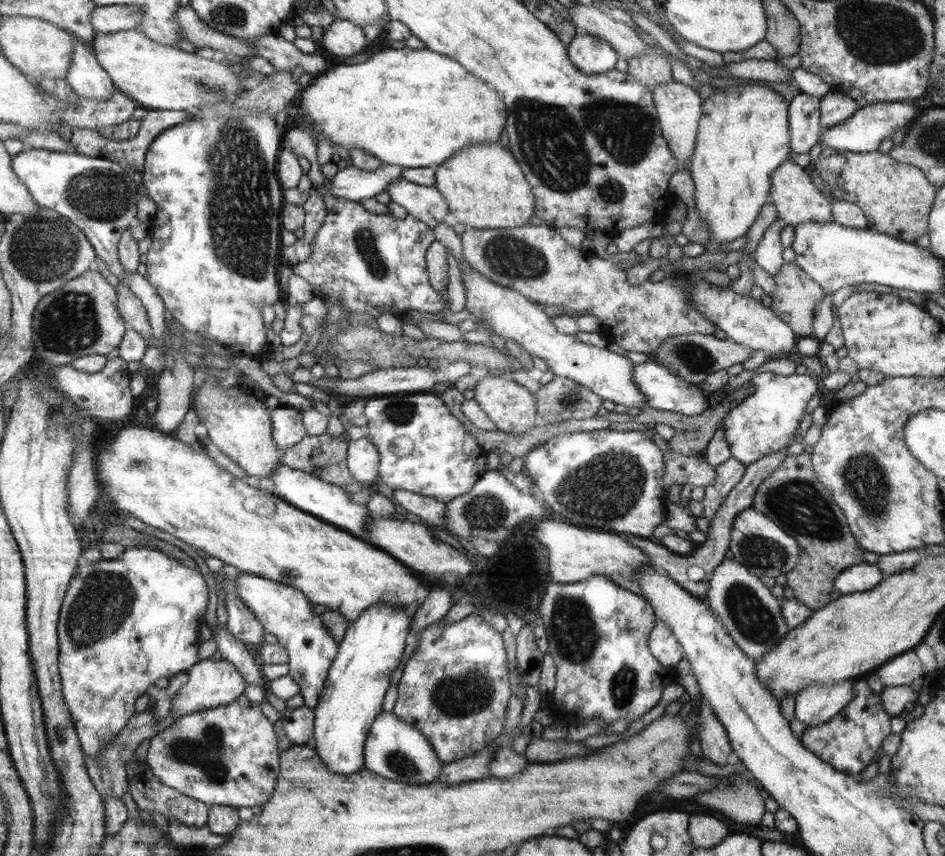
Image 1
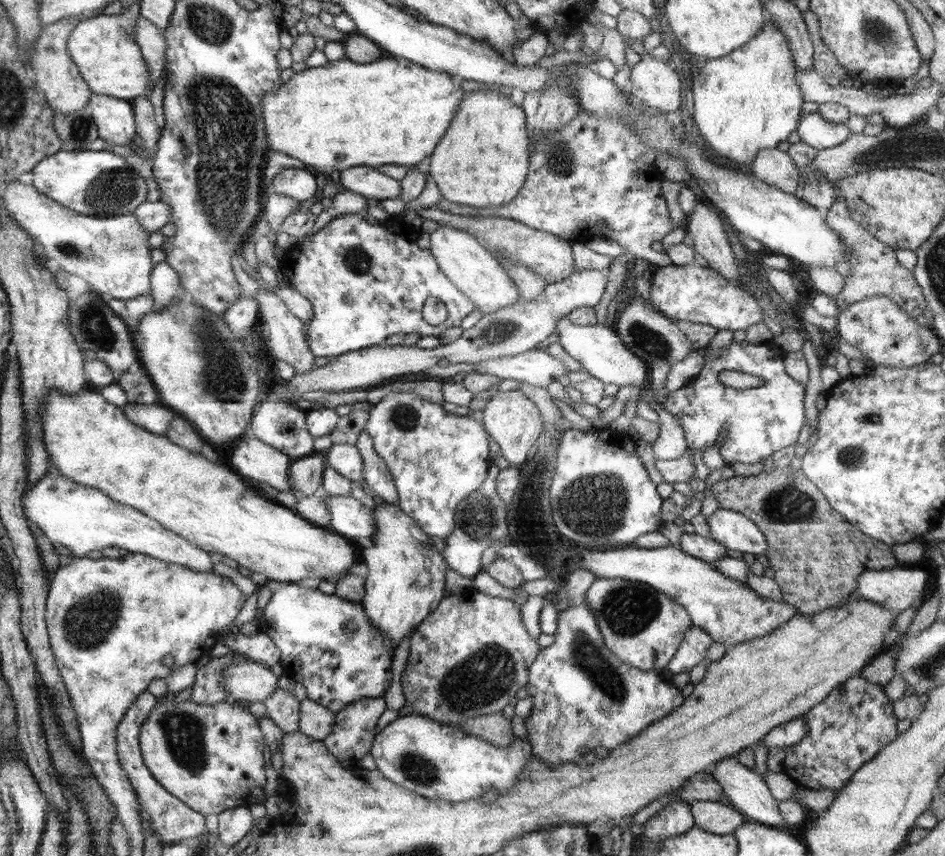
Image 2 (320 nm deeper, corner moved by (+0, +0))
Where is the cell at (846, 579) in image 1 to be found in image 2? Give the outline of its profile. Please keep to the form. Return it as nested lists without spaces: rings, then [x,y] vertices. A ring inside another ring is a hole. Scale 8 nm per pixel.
[[[896,564],[890,569],[867,570],[858,577],[857,595],[898,615],[922,598],[928,576],[921,565]]]

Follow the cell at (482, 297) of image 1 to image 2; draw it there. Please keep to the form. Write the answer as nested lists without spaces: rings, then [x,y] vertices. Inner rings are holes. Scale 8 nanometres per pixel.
[[[439,223],[430,234],[430,252],[435,256],[441,271],[477,306],[482,314],[514,304],[519,300],[519,292],[508,271],[497,258],[477,238],[468,231],[448,223]]]

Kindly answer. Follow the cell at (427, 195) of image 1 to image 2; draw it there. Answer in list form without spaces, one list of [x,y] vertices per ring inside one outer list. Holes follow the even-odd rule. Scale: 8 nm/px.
[[[353,166],[340,173],[341,185],[346,191],[352,191],[366,199],[380,202],[387,199],[400,199],[399,180],[382,174],[377,167]]]

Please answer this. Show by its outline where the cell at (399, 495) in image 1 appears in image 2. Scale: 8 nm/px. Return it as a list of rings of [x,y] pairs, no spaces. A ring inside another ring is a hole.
[[[365,429],[360,432],[355,446],[364,461],[364,481],[362,483],[367,487],[367,490],[371,494],[380,496],[386,503],[397,504],[398,493],[394,480],[384,460],[374,449],[372,438]]]

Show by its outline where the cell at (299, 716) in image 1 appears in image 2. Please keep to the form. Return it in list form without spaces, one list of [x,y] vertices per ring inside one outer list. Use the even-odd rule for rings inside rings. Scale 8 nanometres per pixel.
[[[312,699],[300,701],[299,731],[320,741],[330,736],[338,714]]]

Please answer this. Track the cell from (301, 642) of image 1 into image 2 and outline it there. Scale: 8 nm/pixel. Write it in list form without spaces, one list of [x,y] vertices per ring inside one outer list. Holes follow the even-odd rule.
[[[283,583],[274,585],[274,591],[270,597],[270,602],[262,608],[263,616],[258,620],[262,631],[273,638],[275,645],[281,652],[281,664],[287,676],[302,682],[302,686],[306,687],[307,698],[314,702],[320,703],[322,706],[328,707],[328,710],[343,710],[345,706],[351,705],[353,702],[362,700],[363,698],[378,698],[383,696],[392,683],[392,657],[393,648],[385,641],[385,634],[377,629],[368,618],[367,611],[364,610],[362,603],[352,602],[348,599],[340,598],[336,594],[324,594],[317,588],[306,588],[298,583]]]

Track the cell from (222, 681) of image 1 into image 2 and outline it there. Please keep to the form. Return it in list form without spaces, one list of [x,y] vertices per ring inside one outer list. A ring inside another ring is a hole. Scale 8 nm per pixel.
[[[250,660],[229,662],[222,676],[222,684],[229,690],[229,700],[245,704],[264,702],[279,688],[279,678],[271,667]]]

